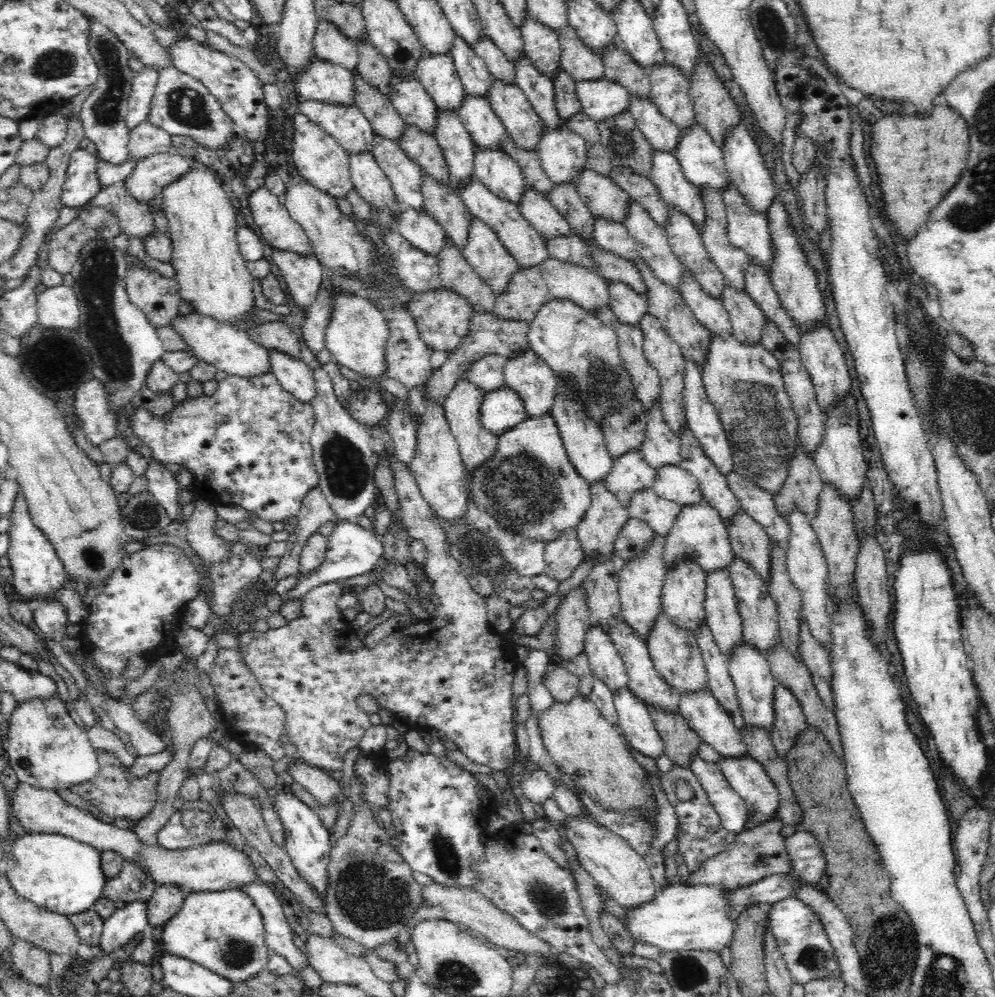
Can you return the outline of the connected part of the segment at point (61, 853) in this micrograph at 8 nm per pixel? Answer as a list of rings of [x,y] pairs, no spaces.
[[[30,833],[16,838],[3,871],[14,893],[52,912],[73,915],[90,909],[101,897],[107,881],[101,869],[101,851],[58,833]]]

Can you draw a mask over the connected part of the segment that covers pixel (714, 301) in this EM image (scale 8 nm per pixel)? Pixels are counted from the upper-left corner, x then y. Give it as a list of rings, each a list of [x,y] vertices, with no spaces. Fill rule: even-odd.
[[[684,270],[682,287],[680,287],[680,293],[685,300],[688,307],[692,309],[694,316],[700,321],[700,324],[709,330],[712,335],[716,336],[730,336],[733,334],[733,328],[731,327],[731,320],[729,319],[728,311],[724,308],[721,299],[714,297],[710,294],[706,294],[702,285],[698,284],[698,281],[694,279],[694,275],[690,271]]]

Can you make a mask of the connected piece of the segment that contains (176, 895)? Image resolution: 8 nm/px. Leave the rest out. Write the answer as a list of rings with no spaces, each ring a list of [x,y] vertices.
[[[164,884],[154,892],[147,904],[148,932],[154,934],[182,908],[186,895],[182,887]]]

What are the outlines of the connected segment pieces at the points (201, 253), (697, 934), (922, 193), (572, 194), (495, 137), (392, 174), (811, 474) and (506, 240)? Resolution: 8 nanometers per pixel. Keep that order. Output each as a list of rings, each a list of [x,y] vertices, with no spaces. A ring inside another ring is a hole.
[[[204,165],[200,169],[192,168],[190,173],[180,177],[178,181],[165,186],[161,194],[164,197],[162,210],[168,219],[168,231],[173,242],[170,265],[176,270],[173,278],[179,285],[182,300],[188,302],[198,314],[209,316],[218,322],[237,328],[242,325],[247,328],[259,326],[252,314],[256,310],[252,293],[254,278],[248,271],[247,260],[239,251],[236,213],[230,202],[229,189],[218,178],[218,173]]]
[[[708,884],[673,885],[658,892],[654,900],[628,909],[623,925],[632,938],[662,950],[706,950],[720,952],[731,944],[736,920],[729,918],[725,899],[729,890]]]
[[[936,106],[932,108],[932,118],[928,116],[884,116],[874,124],[872,134],[872,146],[870,154],[876,164],[878,172],[878,181],[882,199],[884,199],[884,208],[886,209],[887,225],[896,230],[898,236],[902,236],[908,242],[914,238],[918,228],[926,222],[930,212],[934,211],[934,206],[940,204],[940,200],[946,198],[946,192],[954,188],[954,184],[960,180],[962,170],[966,168],[968,160],[968,130],[966,122],[954,114],[954,110]]]
[[[566,183],[552,189],[548,201],[568,221],[571,233],[583,241],[593,238],[595,217],[582,201],[575,185]]]
[[[465,93],[457,113],[478,149],[503,149],[503,141],[509,135],[486,97]]]
[[[375,133],[373,144],[374,157],[390,180],[397,202],[406,204],[407,208],[423,209],[421,189],[424,175],[420,166],[406,156],[397,142],[382,138]]]
[[[798,441],[798,448],[790,462],[786,480],[778,496],[774,497],[777,511],[786,517],[796,509],[811,519],[812,516],[816,516],[822,486],[824,483],[821,481],[813,455],[806,454]]]
[[[472,178],[459,195],[472,217],[489,226],[502,246],[508,250],[510,256],[518,263],[519,269],[528,269],[542,265],[549,257],[546,241],[534,230],[534,227],[520,213],[519,205],[502,200],[486,189],[476,178]]]

